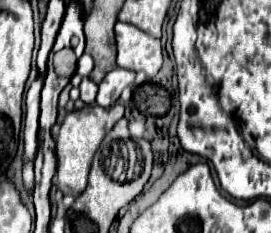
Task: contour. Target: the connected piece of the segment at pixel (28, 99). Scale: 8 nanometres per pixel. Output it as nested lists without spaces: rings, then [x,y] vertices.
[[[37,76],[25,96],[25,152],[23,160],[33,160],[37,152],[37,132],[39,132],[39,92],[43,88],[43,76]]]

